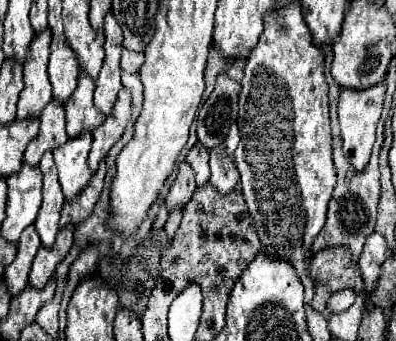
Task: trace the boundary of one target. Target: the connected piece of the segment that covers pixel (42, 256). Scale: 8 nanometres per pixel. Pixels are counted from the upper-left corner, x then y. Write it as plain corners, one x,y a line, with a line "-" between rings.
69,224
69,226
63,226
57,232
55,244
51,248
41,246
41,250
37,252
37,256
33,260
33,268
31,268
31,274
29,274
29,284
33,288
43,288
49,282
53,270
65,258
71,244
73,244
73,226

